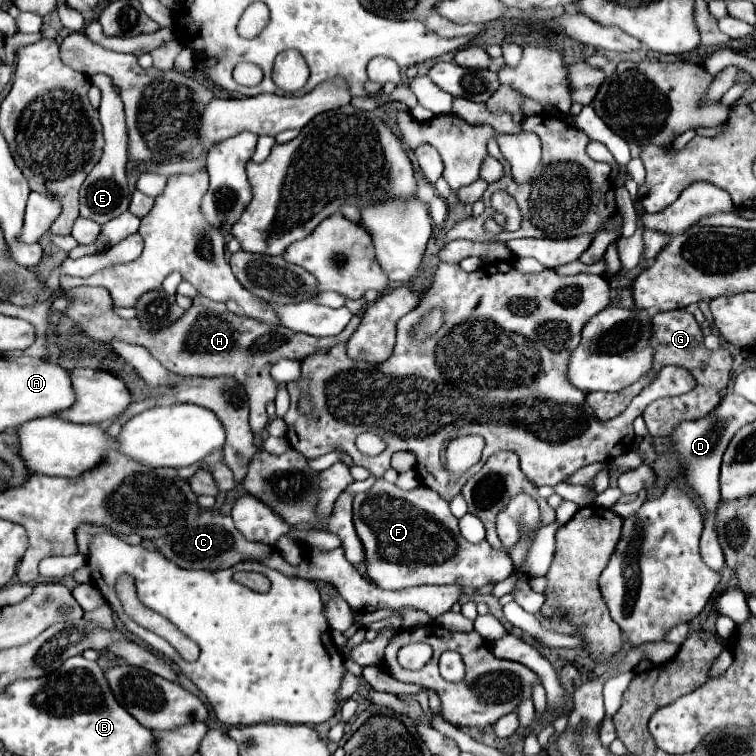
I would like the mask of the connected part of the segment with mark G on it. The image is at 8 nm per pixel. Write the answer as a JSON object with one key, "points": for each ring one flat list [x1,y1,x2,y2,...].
{"points":[[675,309,675,311,665,311,665,313,657,313,653,317,653,339,651,345,657,349,655,353,655,363,653,367,665,367,665,365,679,365,689,369,689,373,697,379,697,387,685,395,679,397,667,397,667,399,659,399,655,403,651,403,645,413,643,419,647,423,649,435,651,437,667,437,669,431,673,431,681,421,693,421,693,419,701,419,707,413,711,413,717,403,721,401,719,391,727,389,729,385,729,377,731,377,731,365,733,365,733,357,725,347,719,347,717,351,711,351,703,345,703,331,701,325,695,321,695,317,687,311]]}

